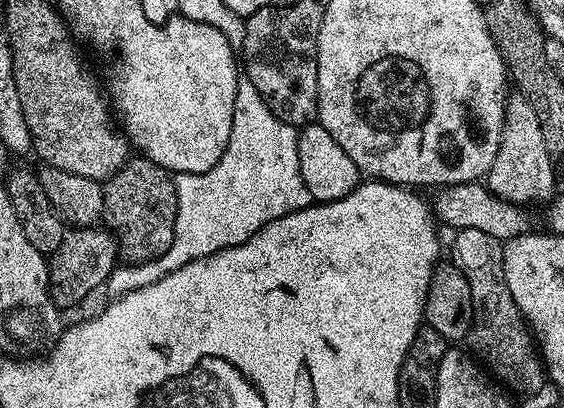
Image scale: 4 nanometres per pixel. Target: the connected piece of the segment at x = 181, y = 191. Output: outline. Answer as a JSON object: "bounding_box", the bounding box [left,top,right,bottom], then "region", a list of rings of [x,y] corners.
{"bounding_box":[105,81,312,299],"region":[[[239,81],[234,101],[232,132],[228,136],[228,144],[218,163],[203,174],[180,174],[174,178],[176,217],[172,244],[153,262],[115,266],[110,273],[110,279],[105,284],[105,293],[110,293],[109,297],[115,299],[124,297],[128,292],[148,288],[148,284],[160,280],[173,270],[184,268],[184,264],[192,260],[200,260],[217,250],[244,244],[244,240],[252,237],[261,226],[311,205],[312,199],[304,184],[304,176],[298,171],[298,136],[299,131],[295,127],[277,118],[268,108],[268,104],[264,104],[260,92],[256,92],[251,82]]]}

